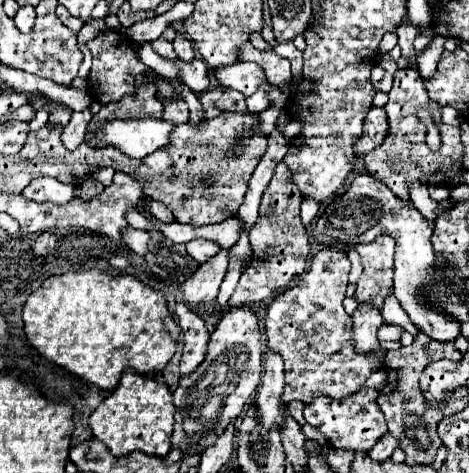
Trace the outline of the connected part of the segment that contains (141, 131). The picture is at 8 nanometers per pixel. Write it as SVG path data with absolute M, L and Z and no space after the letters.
M144 116L144 118L114 118L106 122L104 128L86 132L84 142L90 148L116 148L130 158L146 158L148 154L166 148L170 144L170 134L174 124L164 118Z

